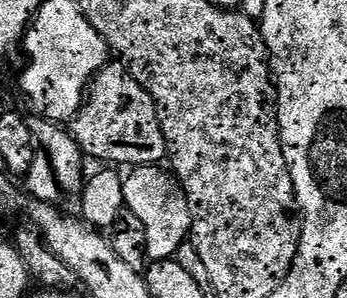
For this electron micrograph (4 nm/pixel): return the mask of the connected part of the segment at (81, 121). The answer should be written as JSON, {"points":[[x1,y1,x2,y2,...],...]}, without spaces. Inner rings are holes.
{"points":[[108,62,90,81,72,131,74,141,91,161,106,160,102,162,110,166,161,165,168,156,156,102,121,62]]}

